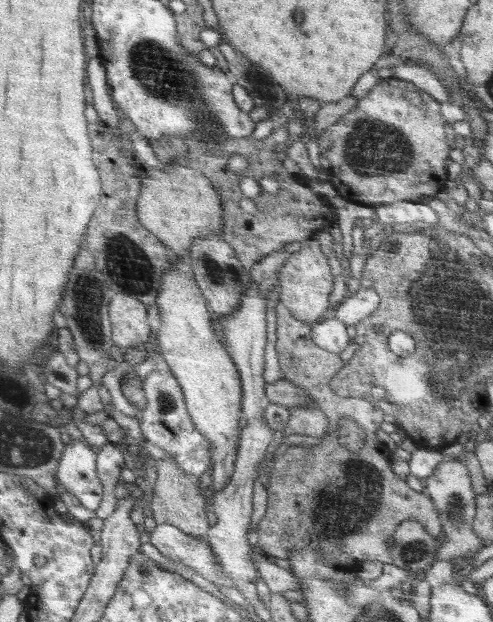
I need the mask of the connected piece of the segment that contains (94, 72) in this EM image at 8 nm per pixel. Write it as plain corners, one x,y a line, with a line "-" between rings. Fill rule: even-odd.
98,56
89,58
88,76
90,95
93,107
97,110
98,117
104,121
109,129
118,127
120,119
110,95
110,87
106,78
106,71

